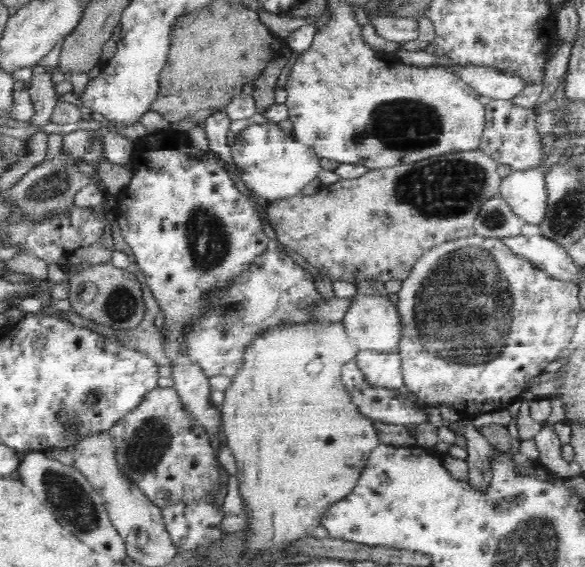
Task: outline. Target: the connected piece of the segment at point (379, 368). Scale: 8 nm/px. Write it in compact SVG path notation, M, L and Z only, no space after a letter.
M359 350L355 362L369 386L389 389L405 387L399 352L381 354Z

